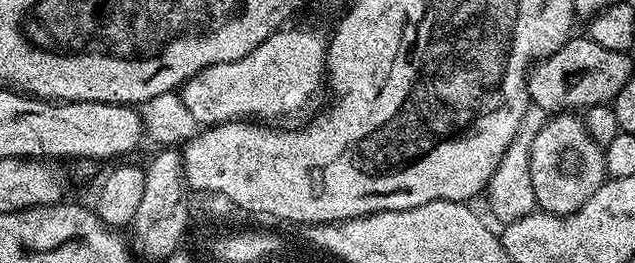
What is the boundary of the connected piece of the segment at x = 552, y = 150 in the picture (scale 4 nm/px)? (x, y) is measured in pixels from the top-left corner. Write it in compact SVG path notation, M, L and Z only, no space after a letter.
M569 111L550 116L531 143L531 187L535 187L537 209L560 217L571 215L606 180L605 150L591 139L584 120Z

